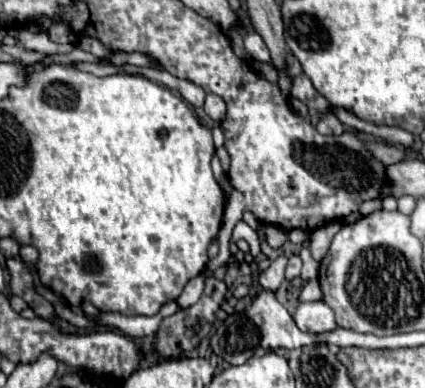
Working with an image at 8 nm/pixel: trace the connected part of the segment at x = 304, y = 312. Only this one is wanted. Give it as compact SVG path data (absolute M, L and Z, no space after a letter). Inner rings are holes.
M324 301L300 303L296 313L294 313L294 321L296 321L300 331L312 333L312 335L328 333L328 331L334 331L338 327L334 311Z

